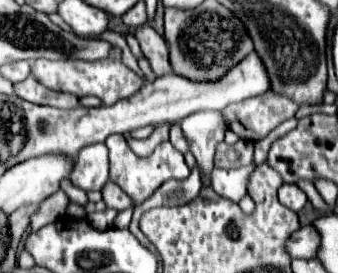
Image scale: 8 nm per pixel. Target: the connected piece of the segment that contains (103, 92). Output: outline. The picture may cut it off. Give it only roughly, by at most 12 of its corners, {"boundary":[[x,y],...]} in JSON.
{"boundary":[[38,59],[32,75],[48,89],[98,97],[104,105],[134,95],[142,79],[106,59]]}

